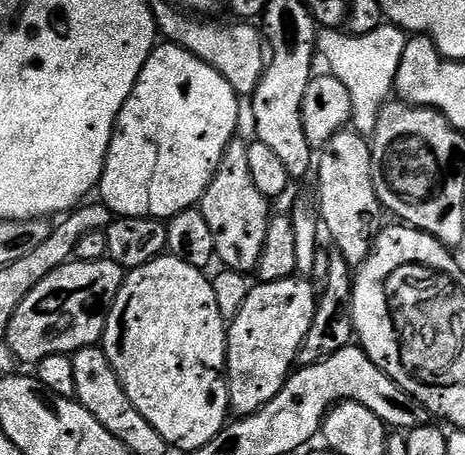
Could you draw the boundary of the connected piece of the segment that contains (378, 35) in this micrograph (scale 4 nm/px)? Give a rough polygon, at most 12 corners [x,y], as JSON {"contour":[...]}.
{"contour":[[324,27],[327,58],[353,101],[350,126],[375,134],[395,90],[408,32]]}

